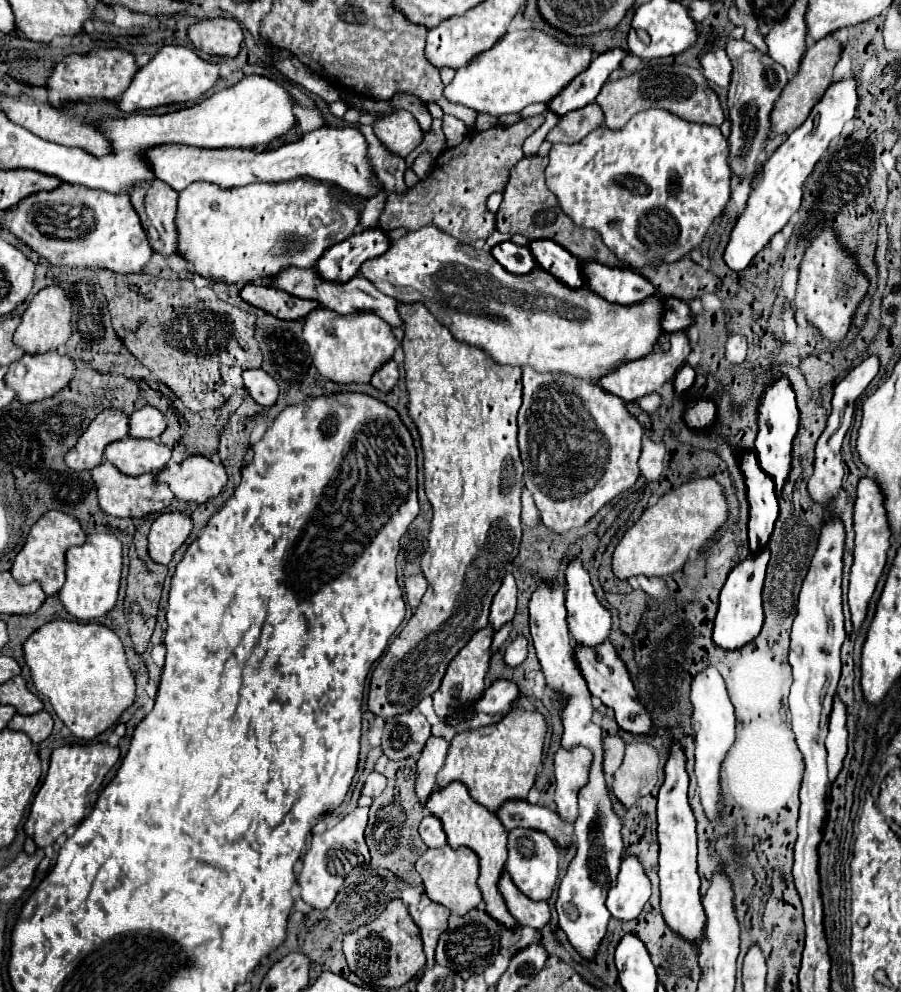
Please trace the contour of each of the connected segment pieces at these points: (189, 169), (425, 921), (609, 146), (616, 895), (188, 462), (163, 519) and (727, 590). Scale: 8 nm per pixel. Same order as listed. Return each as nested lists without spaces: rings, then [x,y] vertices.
[[[321,127],[321,129],[315,129],[311,133],[305,133],[305,137],[301,137],[297,143],[287,143],[287,145],[281,145],[273,151],[261,151],[261,153],[257,153],[255,149],[197,149],[197,147],[169,143],[169,145],[153,145],[151,149],[147,149],[143,153],[143,157],[149,165],[149,169],[153,171],[153,175],[157,179],[165,181],[175,191],[181,191],[195,181],[207,181],[207,183],[219,185],[221,189],[231,189],[231,187],[241,187],[241,185],[249,185],[255,181],[277,183],[277,181],[291,181],[291,179],[299,179],[299,177],[319,179],[319,181],[327,181],[327,183],[331,179],[339,177],[339,181],[331,181],[331,183],[339,185],[343,191],[357,195],[365,201],[383,191],[383,185],[377,179],[377,173],[375,173],[375,169],[367,157],[365,137],[361,135],[361,131],[357,127],[339,127],[339,129]]]
[[[423,895],[417,905],[409,907],[409,913],[421,931],[421,939],[423,939],[425,955],[427,955],[427,967],[431,969],[435,965],[437,935],[443,929],[447,929],[447,917],[451,915],[451,911],[443,909],[441,905],[435,905],[431,899],[427,899],[427,895]]]
[[[647,109],[633,115],[623,129],[613,131],[601,125],[579,143],[553,145],[545,179],[573,223],[595,229],[621,261],[629,265],[651,265],[651,261],[671,263],[697,247],[711,223],[723,213],[731,193],[727,155],[729,143],[719,127],[689,123],[665,109]]]
[[[629,857],[621,863],[617,885],[609,889],[607,909],[611,917],[619,921],[637,919],[643,911],[643,905],[651,897],[651,883],[643,873],[637,857]]]
[[[201,455],[185,459],[177,473],[169,473],[167,469],[157,473],[157,481],[167,483],[177,499],[195,503],[207,503],[217,497],[227,485],[227,479],[227,471],[221,463],[213,463]]]
[[[171,511],[159,515],[149,531],[149,555],[155,563],[167,565],[173,553],[185,543],[193,529],[193,521],[187,513]]]
[[[765,547],[759,553],[749,555],[747,559],[739,561],[723,589],[721,589],[721,599],[719,599],[719,611],[715,617],[715,627],[713,627],[713,641],[715,645],[723,649],[739,649],[747,645],[747,641],[753,641],[759,635],[759,629],[763,627],[763,607],[761,607],[761,591],[763,591],[763,579],[765,579],[765,567],[769,561],[769,549]]]

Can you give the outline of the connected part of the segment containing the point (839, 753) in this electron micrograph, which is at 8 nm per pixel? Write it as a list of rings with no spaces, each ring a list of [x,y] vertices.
[[[837,695],[833,697],[833,709],[829,713],[829,733],[825,739],[825,749],[827,749],[829,783],[833,783],[847,755],[847,717],[845,717],[845,705]]]

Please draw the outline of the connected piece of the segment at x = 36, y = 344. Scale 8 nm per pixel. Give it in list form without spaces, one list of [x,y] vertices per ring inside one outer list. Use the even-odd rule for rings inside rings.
[[[57,285],[41,289],[31,301],[25,313],[21,315],[21,323],[15,331],[15,345],[19,345],[25,353],[45,353],[53,349],[61,349],[71,337],[71,303],[65,291]]]

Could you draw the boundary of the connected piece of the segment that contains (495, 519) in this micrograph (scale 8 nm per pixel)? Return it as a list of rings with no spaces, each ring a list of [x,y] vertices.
[[[415,303],[415,305],[401,305],[399,313],[403,317],[403,329],[405,329],[405,339],[401,343],[403,351],[405,351],[405,381],[407,381],[407,391],[409,391],[409,417],[413,419],[419,437],[421,437],[421,447],[423,447],[423,473],[425,473],[425,495],[429,499],[429,503],[433,505],[433,519],[431,519],[431,531],[427,535],[427,551],[421,559],[421,569],[423,575],[429,581],[429,589],[421,599],[421,605],[415,609],[413,617],[409,619],[409,623],[403,627],[403,631],[393,639],[393,643],[389,643],[385,655],[381,657],[379,665],[375,667],[373,675],[371,675],[371,685],[369,685],[369,695],[367,695],[367,707],[373,715],[389,719],[395,717],[399,713],[407,713],[413,707],[417,707],[417,703],[427,697],[433,695],[439,689],[439,683],[443,679],[443,673],[447,669],[447,665],[451,663],[451,659],[459,653],[459,649],[463,649],[463,645],[467,645],[467,641],[473,637],[473,633],[481,631],[487,627],[487,609],[491,605],[491,597],[497,593],[509,563],[517,557],[519,551],[519,543],[521,543],[521,489],[523,489],[523,465],[519,459],[519,449],[517,449],[517,411],[521,405],[521,367],[511,367],[511,365],[497,365],[485,351],[481,351],[479,347],[471,347],[471,345],[463,345],[459,341],[455,341],[455,337],[451,337],[449,329],[443,327],[423,305]]]

